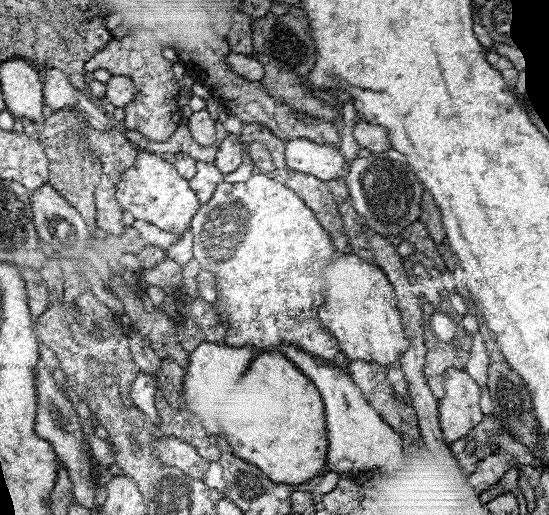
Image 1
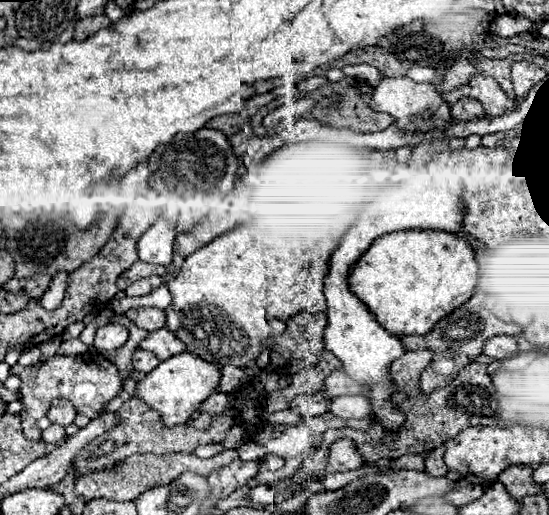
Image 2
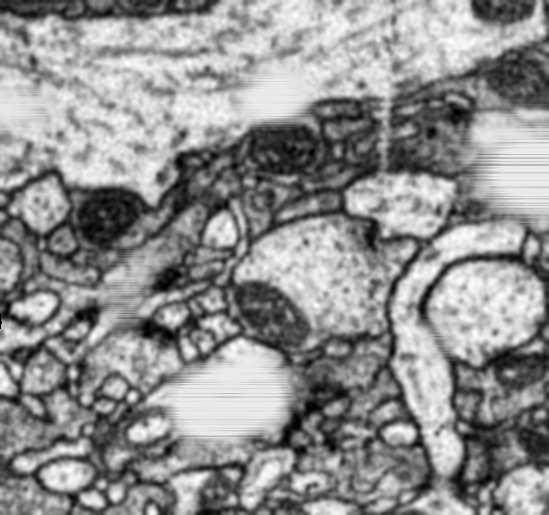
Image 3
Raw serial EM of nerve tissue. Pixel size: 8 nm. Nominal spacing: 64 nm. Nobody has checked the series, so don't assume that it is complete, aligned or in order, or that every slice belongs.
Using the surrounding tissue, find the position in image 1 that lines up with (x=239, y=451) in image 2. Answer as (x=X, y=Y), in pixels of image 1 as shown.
(x=110, y=274)

